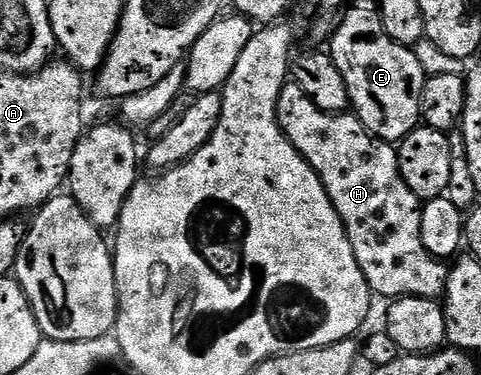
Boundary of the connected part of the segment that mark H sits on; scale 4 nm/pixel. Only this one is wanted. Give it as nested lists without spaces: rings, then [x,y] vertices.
[[[287,82],[282,87],[278,124],[322,180],[346,227],[348,242],[352,242],[356,262],[371,293],[389,298],[441,297],[446,291],[448,268],[424,246],[420,234],[423,201],[400,174],[397,147],[374,137],[357,115],[320,110],[297,82]]]

